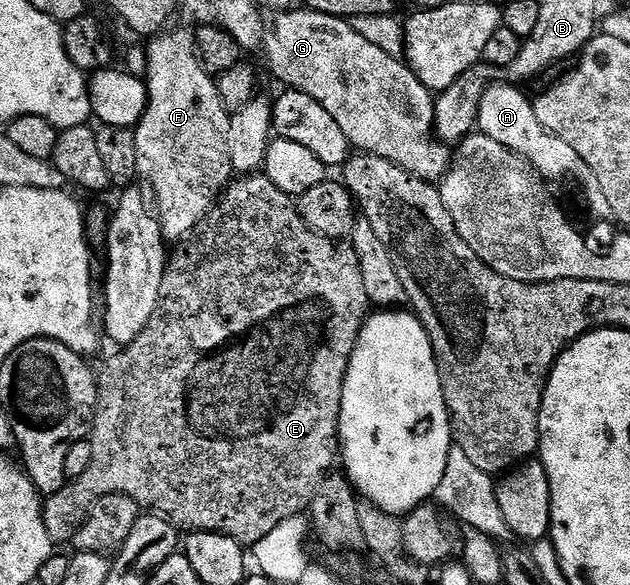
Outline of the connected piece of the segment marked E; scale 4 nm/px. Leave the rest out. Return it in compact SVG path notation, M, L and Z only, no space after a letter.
M255 172L231 181L218 201L210 207L209 212L206 214L206 219L202 221L197 233L185 244L179 245L175 250L178 251L176 251L175 254L173 251L173 253L169 255L166 264L166 275L162 281L162 287L160 288L160 301L156 304L156 312L152 312L152 320L148 320L148 324L144 324L144 332L140 332L140 336L136 336L136 340L132 340L132 344L121 347L121 349L117 351L118 355L116 355L115 358L108 359L106 367L102 370L102 374L100 370L100 373L97 375L98 408L94 411L94 425L91 426L88 435L88 441L92 444L92 464L88 464L88 472L84 472L84 476L67 481L66 486L60 488L60 492L49 495L42 503L44 528L48 528L48 536L55 544L62 544L62 542L66 542L66 544L73 543L74 534L82 527L82 521L86 519L91 506L93 506L99 498L103 498L109 494L123 494L132 500L136 500L136 504L143 511L153 512L157 514L159 518L166 518L174 526L178 527L179 531L227 534L228 537L235 538L237 542L253 544L262 540L264 536L268 536L268 534L272 532L273 529L276 529L286 518L301 515L303 511L309 507L310 498L316 492L316 488L322 483L322 479L335 469L336 463L339 461L340 443L338 441L338 429L340 428L340 408L344 400L344 380L348 372L350 357L356 348L358 337L362 331L362 325L366 323L367 317L372 310L368 292L364 292L364 280L360 276L360 262L353 246L342 240L325 238L324 235L316 233L312 228L308 228L306 221L298 214L295 199L280 188L276 188L276 184L272 184L272 180L266 177L265 173Z

